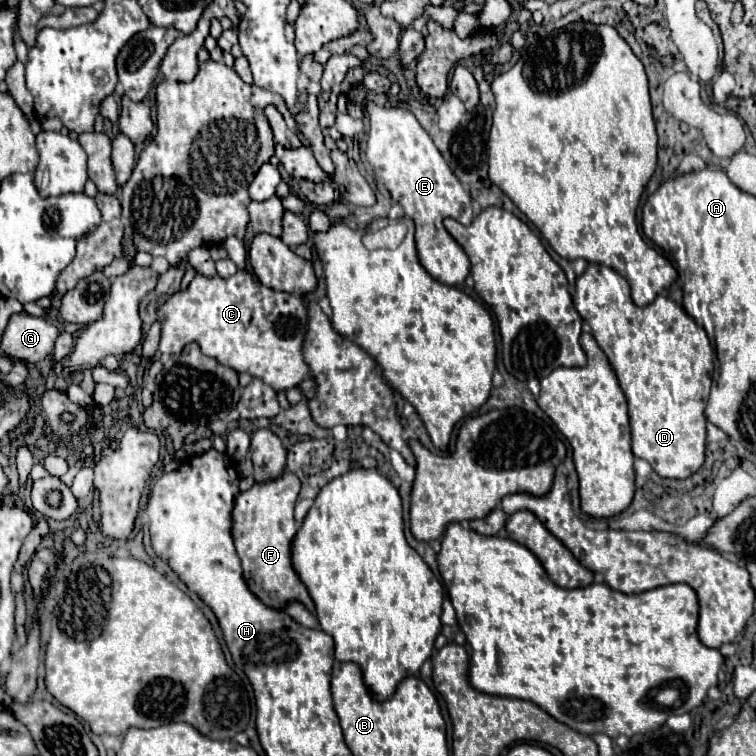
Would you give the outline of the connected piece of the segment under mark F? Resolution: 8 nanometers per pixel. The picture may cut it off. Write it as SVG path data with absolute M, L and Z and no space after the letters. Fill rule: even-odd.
M288 470L280 480L272 484L254 484L248 492L242 492L236 498L232 512L232 536L236 552L242 560L244 580L248 588L270 608L282 610L288 602L298 600L310 612L314 612L314 602L302 584L300 576L292 568L292 540L298 532L294 520L294 504L300 492L298 476Z

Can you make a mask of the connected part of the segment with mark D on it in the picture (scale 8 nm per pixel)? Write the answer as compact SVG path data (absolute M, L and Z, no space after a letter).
M590 264L586 272L576 280L574 306L578 314L592 328L592 336L608 356L620 388L628 400L630 414L631 450L634 456L644 458L662 478L684 480L692 476L704 464L706 450L706 416L704 408L710 392L710 370L714 370L714 350L708 334L702 326L686 314L686 310L670 300L658 296L648 306L636 306L630 298L626 280L608 266Z

